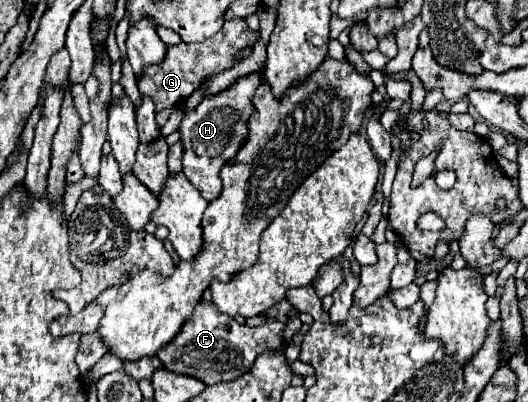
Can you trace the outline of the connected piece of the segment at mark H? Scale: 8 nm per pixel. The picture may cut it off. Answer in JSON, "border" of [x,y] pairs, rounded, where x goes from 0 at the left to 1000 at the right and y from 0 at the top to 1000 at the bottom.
{"border":[[[487,182],[456,192],[430,226],[388,241],[373,271],[354,276],[343,301],[343,356],[347,356],[347,430],[377,470],[381,490],[400,500],[415,490],[419,415],[449,386],[460,346],[468,341],[468,296],[475,291],[475,241],[483,221],[498,206]]]}

